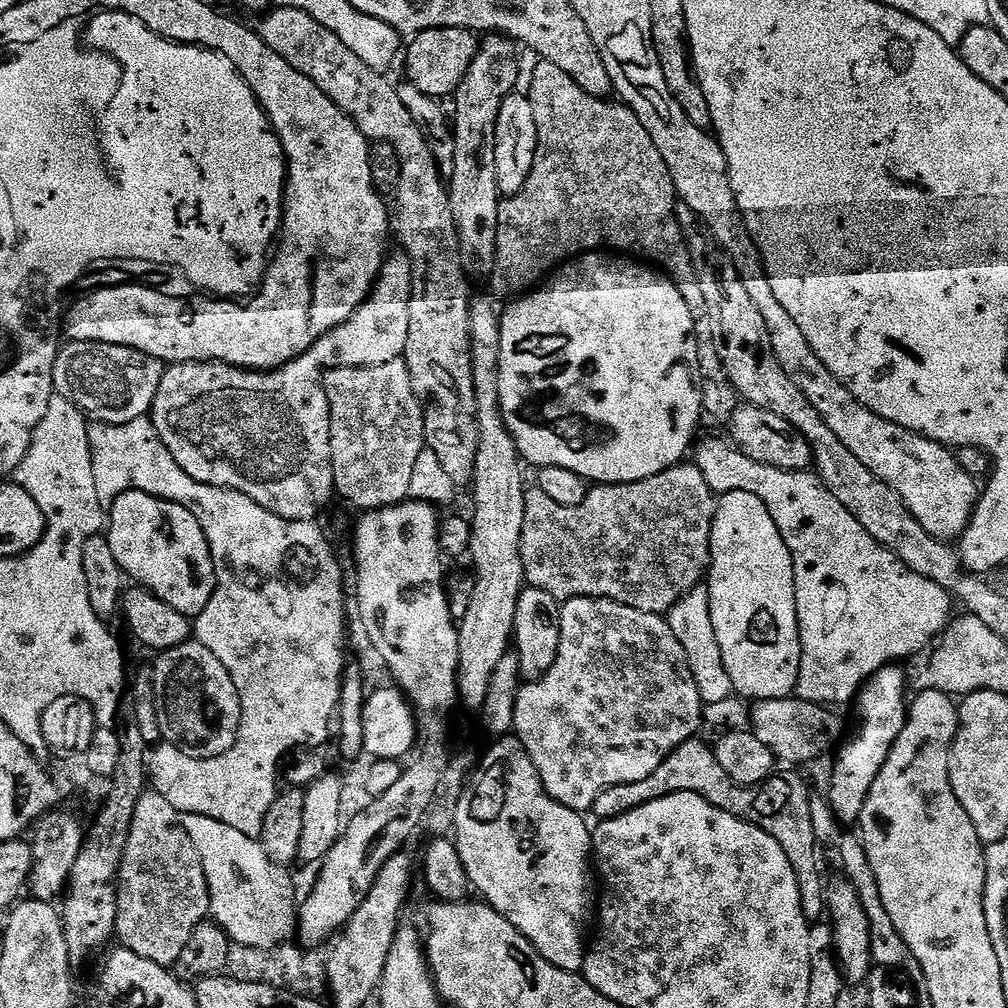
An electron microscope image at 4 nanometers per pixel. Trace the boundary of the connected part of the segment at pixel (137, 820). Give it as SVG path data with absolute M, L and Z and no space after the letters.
M145 790L141 792L138 802L134 806L134 818L130 822L130 834L126 838L124 857L120 863L120 871L118 873L118 887L116 889L115 939L117 941L120 939L121 942L124 943L123 947L127 949L127 951L132 952L138 958L149 959L150 962L154 962L158 966L168 970L178 962L178 956L182 954L184 948L186 948L186 944L188 940L190 940L191 934L193 934L197 925L205 923L206 915L208 913L208 890L203 874L203 868L200 865L200 861L194 855L193 849L190 847L185 833L178 827L178 814L174 810L174 806L170 806L170 802L166 802L166 798L162 798L162 794L156 790Z

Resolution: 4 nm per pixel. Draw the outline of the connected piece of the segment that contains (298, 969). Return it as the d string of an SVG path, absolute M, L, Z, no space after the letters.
M285 942L277 949L256 949L241 947L235 949L232 954L231 947L224 950L224 960L220 966L216 966L214 975L221 975L230 980L272 984L275 988L283 988L285 991L293 992L295 995L308 995L312 998L327 993L329 951L325 947L319 947L307 953L308 960L303 956L305 953L296 950L293 943Z

